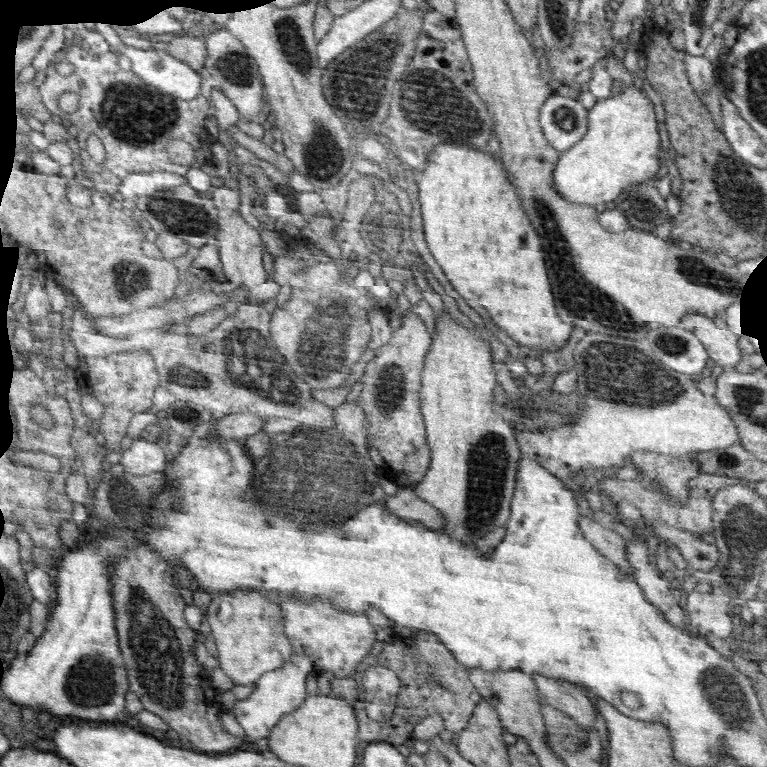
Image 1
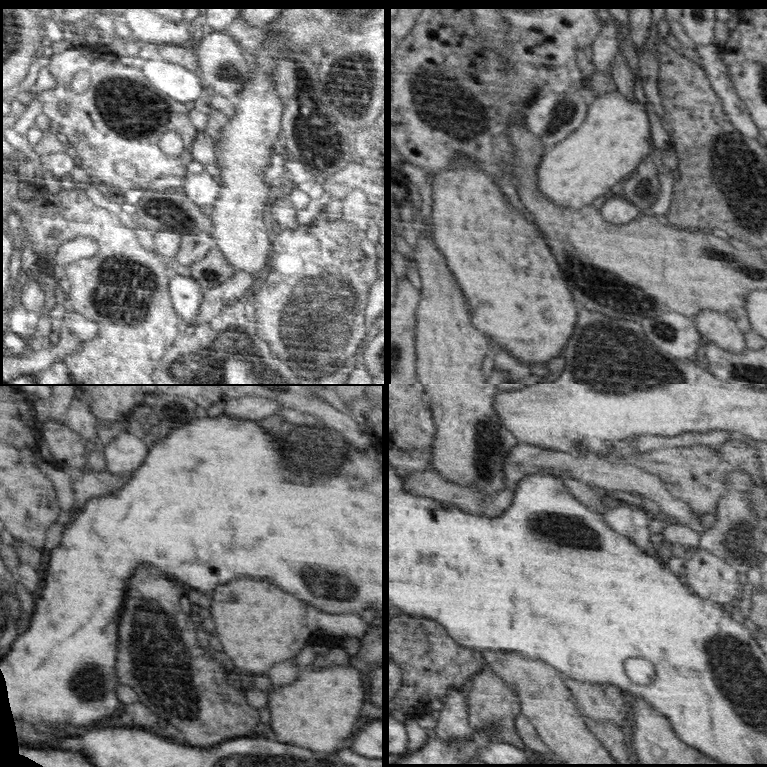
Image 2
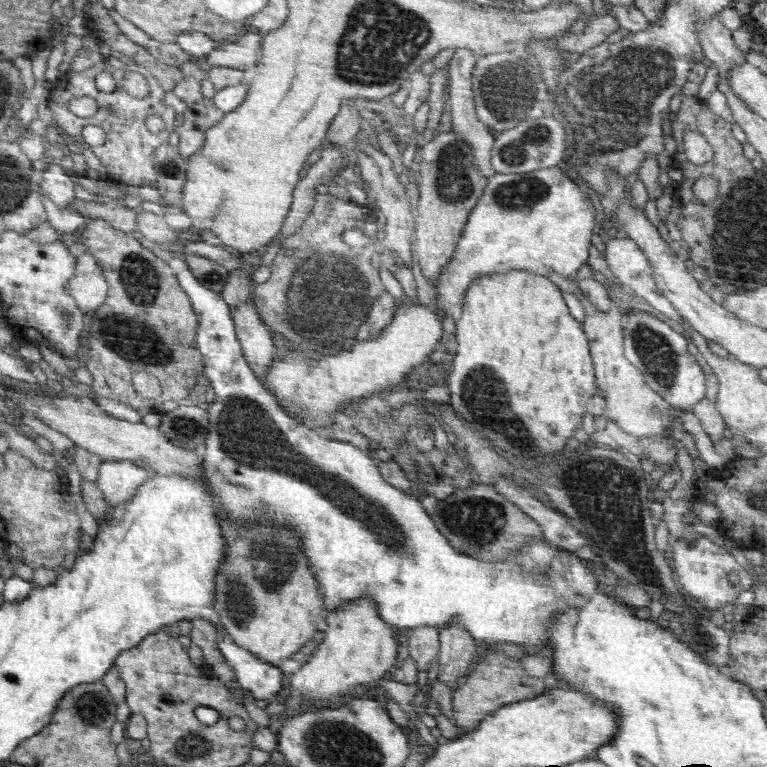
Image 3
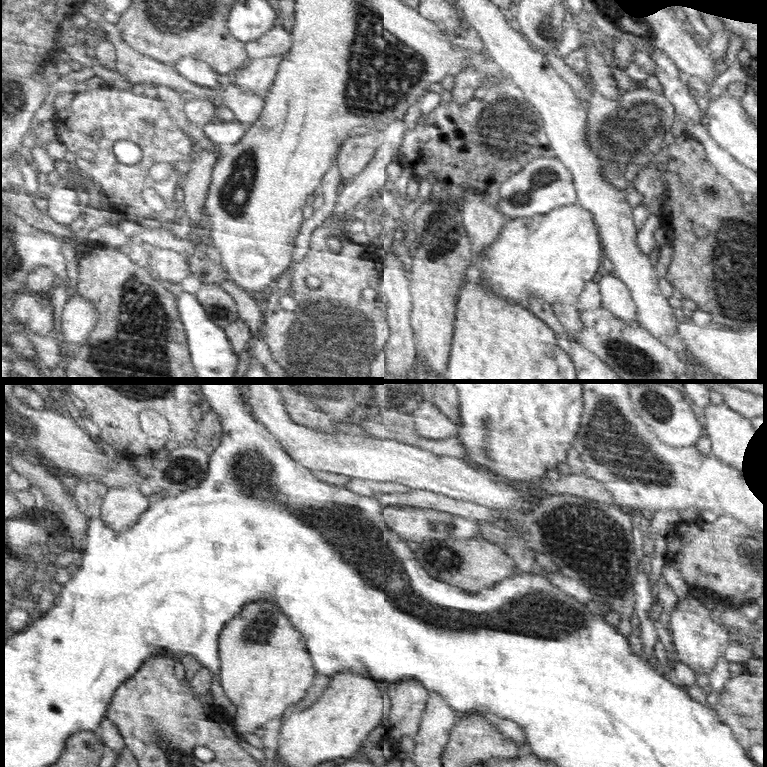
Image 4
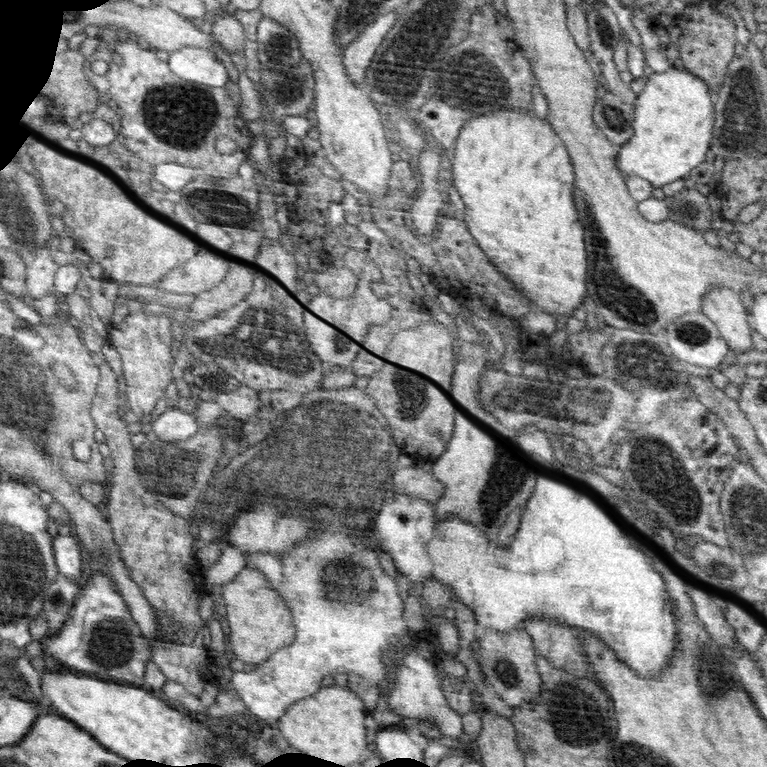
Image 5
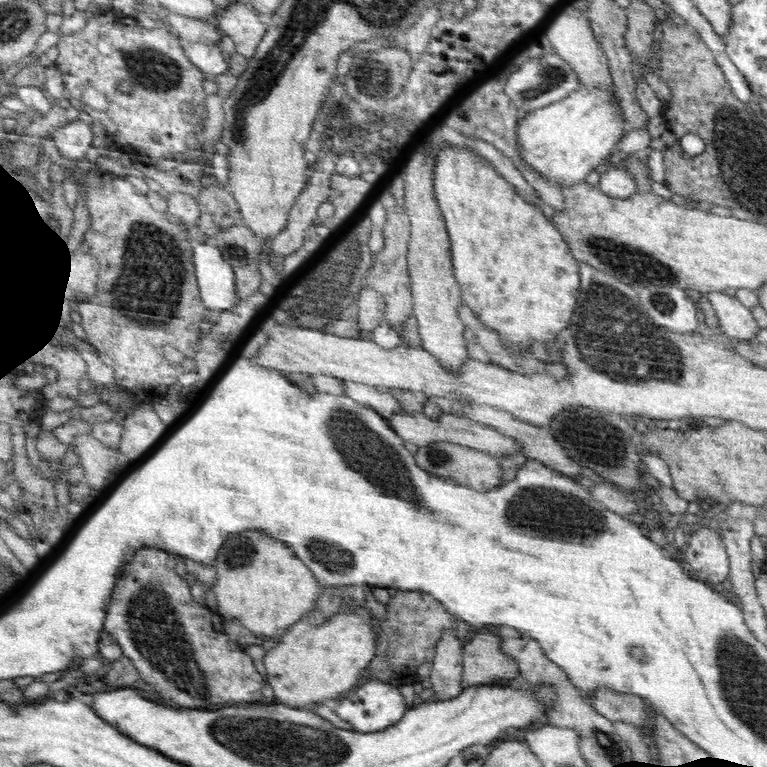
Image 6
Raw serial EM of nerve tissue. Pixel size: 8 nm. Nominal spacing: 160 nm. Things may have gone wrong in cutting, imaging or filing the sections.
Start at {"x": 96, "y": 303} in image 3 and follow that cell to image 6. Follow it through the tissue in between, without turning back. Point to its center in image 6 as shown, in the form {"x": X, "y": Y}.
{"x": 78, "y": 271}

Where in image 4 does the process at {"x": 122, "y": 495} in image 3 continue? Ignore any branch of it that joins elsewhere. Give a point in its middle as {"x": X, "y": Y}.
{"x": 122, "y": 506}

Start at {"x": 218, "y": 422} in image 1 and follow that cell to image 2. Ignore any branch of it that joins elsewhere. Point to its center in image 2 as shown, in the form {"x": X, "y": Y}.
{"x": 250, "y": 408}

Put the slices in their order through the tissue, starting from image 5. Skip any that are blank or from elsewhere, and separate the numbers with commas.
5, 1, 2, 6, 4, 3

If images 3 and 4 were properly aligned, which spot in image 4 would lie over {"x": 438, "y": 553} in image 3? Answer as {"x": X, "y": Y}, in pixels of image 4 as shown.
{"x": 428, "y": 599}

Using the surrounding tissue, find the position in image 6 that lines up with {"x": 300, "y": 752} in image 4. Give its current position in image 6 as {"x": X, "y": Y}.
{"x": 308, "y": 662}

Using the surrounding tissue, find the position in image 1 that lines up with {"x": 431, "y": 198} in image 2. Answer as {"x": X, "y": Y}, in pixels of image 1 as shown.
{"x": 426, "y": 206}

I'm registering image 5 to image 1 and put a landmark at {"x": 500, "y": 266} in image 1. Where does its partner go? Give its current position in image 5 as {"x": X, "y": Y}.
{"x": 539, "y": 255}

